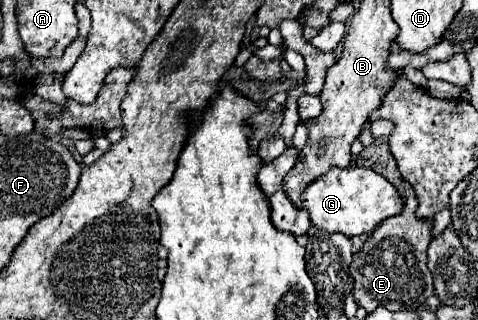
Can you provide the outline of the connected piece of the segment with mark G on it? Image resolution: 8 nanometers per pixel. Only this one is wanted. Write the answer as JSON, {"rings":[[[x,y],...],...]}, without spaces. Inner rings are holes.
{"rings":[[[364,167],[330,169],[324,177],[316,179],[316,183],[308,185],[308,189],[302,193],[302,203],[310,213],[312,225],[328,233],[340,231],[348,237],[370,233],[382,221],[400,215],[404,209],[404,201],[394,185],[376,171]]]}

